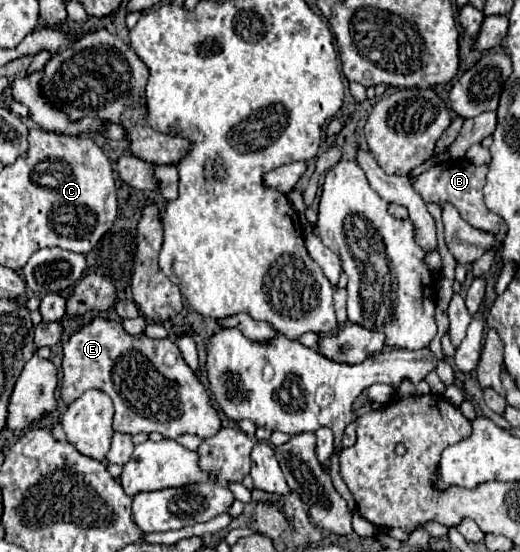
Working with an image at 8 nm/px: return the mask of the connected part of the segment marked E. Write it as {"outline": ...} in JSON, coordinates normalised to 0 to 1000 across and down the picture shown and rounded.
{"outline":[[[179,578],[121,625],[121,730],[140,730],[167,705],[190,705],[217,723],[217,777],[248,788],[310,784],[321,795],[367,784],[402,795],[429,774],[394,701],[352,654],[329,614],[244,607],[225,582]]]}

